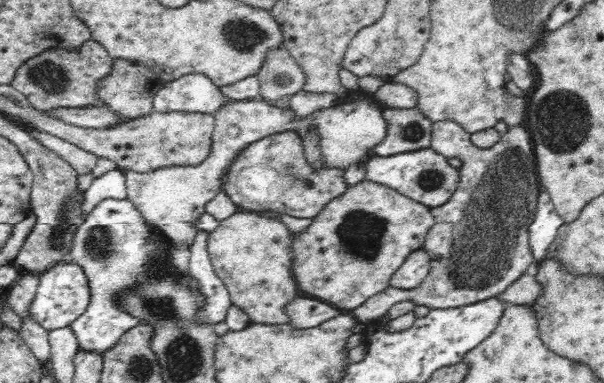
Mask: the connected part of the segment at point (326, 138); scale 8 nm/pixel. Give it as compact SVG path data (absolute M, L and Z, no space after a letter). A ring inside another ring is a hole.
M356 92L344 96L340 104L332 108L322 108L298 122L292 116L292 110L280 110L274 104L258 100L226 102L214 114L214 118L216 126L212 132L212 152L202 166L174 166L152 174L124 172L128 200L144 216L144 222L152 224L168 240L168 246L180 242L192 246L192 240L198 232L194 220L206 212L206 202L210 202L220 192L220 172L236 160L238 152L246 150L250 144L266 136L298 130L298 134L304 140L310 128L318 128L324 164L328 164L330 168L350 168L352 164L368 162L370 156L374 156L374 146L382 142L382 138L386 138L386 120L382 118L382 106L374 106L370 94Z

